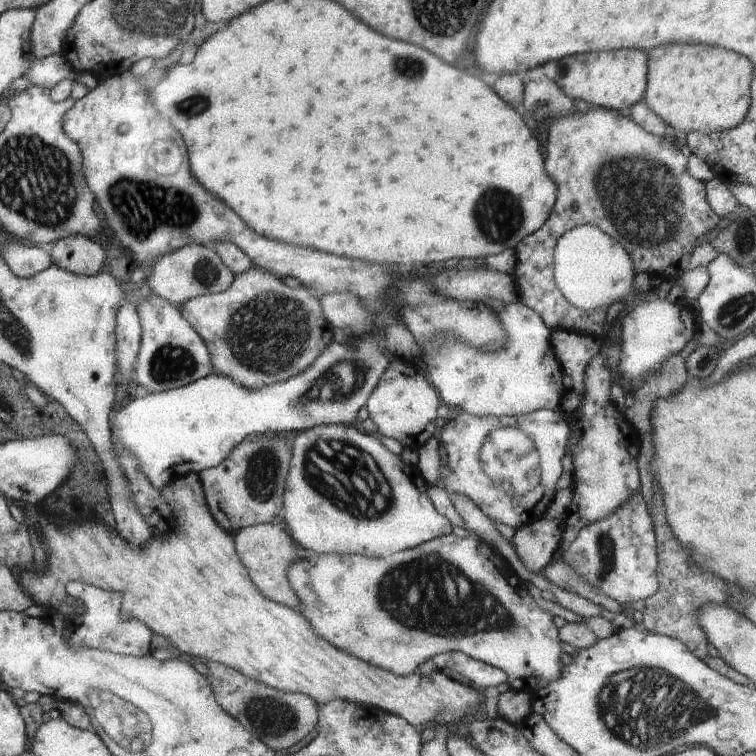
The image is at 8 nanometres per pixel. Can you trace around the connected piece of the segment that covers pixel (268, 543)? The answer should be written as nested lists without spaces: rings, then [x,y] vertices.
[[[250,525],[236,532],[235,549],[239,554],[242,564],[246,567],[252,582],[260,589],[260,592],[274,602],[283,604],[289,609],[297,610],[299,600],[292,590],[284,568],[296,559],[296,543],[278,525]]]

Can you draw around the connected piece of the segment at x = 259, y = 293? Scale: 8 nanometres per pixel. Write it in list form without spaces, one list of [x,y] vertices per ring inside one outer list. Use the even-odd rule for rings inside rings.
[[[254,266],[245,273],[236,275],[230,288],[216,294],[200,295],[177,308],[202,337],[213,370],[218,375],[231,378],[245,389],[254,390],[304,372],[334,342],[335,330],[323,315],[320,301],[309,290],[304,286],[291,288],[278,276]]]

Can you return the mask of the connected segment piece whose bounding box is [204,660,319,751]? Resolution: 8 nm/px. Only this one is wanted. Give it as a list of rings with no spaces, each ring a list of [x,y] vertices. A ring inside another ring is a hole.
[[[216,661],[204,662],[210,670],[210,677],[207,679],[216,702],[268,748],[275,751],[281,748],[286,750],[306,738],[317,726],[319,706],[313,698],[302,693],[276,690]]]

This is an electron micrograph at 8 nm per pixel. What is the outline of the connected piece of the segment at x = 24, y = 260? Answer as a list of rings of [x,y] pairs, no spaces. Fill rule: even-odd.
[[[16,242],[5,248],[1,257],[17,277],[29,279],[53,264],[47,248],[43,246],[26,246]]]

